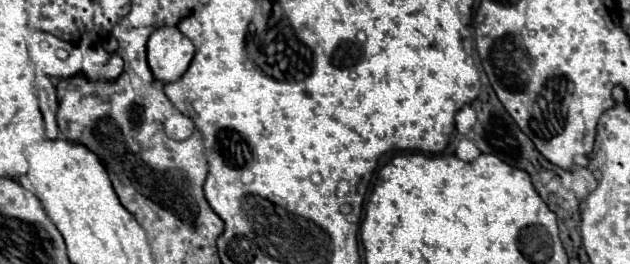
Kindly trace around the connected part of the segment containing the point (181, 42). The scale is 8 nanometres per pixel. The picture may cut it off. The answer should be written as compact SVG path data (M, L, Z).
M162 26L148 40L148 64L160 82L178 80L194 60L196 46L178 26Z

